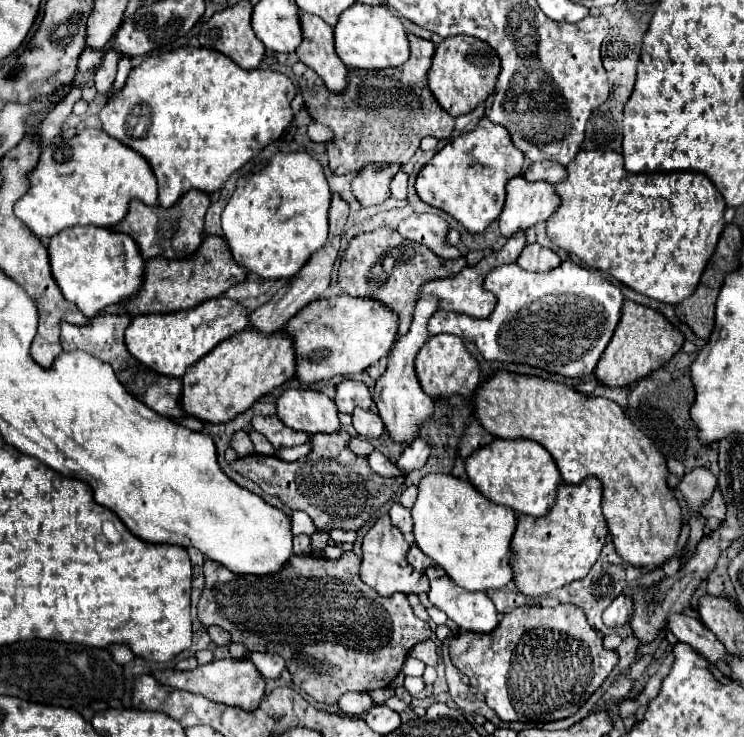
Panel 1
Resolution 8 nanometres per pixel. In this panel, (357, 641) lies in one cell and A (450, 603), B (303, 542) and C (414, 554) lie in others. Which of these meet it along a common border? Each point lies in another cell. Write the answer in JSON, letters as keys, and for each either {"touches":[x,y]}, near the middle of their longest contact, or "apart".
{"A":"apart","B":{"touches":[303,554]},"C":"apart"}

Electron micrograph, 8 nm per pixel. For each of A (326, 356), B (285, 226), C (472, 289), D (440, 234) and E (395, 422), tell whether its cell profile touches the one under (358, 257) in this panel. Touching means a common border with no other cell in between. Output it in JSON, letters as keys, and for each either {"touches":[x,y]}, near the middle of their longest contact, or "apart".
{"A":{"touches":[379,301]},"B":"apart","C":{"touches":[440,278]},"D":{"touches":[426,246]},"E":{"touches":[412,318]}}

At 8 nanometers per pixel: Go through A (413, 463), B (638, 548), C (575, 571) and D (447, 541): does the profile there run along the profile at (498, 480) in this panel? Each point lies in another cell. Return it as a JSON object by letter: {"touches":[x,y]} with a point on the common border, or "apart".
{"A":"apart","B":{"touches":[537,443]},"C":{"touches":[547,510]},"D":{"touches":[489,499]}}

